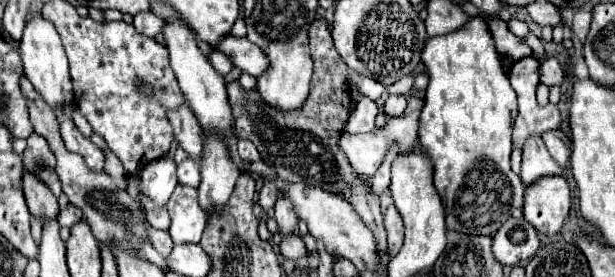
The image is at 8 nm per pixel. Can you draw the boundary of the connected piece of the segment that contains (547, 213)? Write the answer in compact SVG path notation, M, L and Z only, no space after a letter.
M561 175L543 177L541 181L525 187L523 215L541 235L559 233L569 213L569 205L569 185Z

